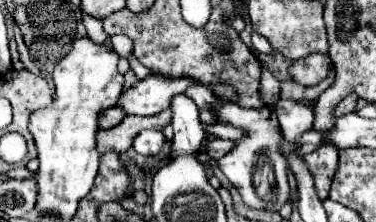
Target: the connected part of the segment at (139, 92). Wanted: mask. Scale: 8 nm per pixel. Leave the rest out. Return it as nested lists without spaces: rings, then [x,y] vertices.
[[[149,75],[147,79],[137,81],[137,85],[131,89],[123,91],[119,107],[125,109],[127,115],[157,115],[171,105],[171,97],[183,93],[189,85],[193,85],[191,79],[167,79],[161,75]]]

